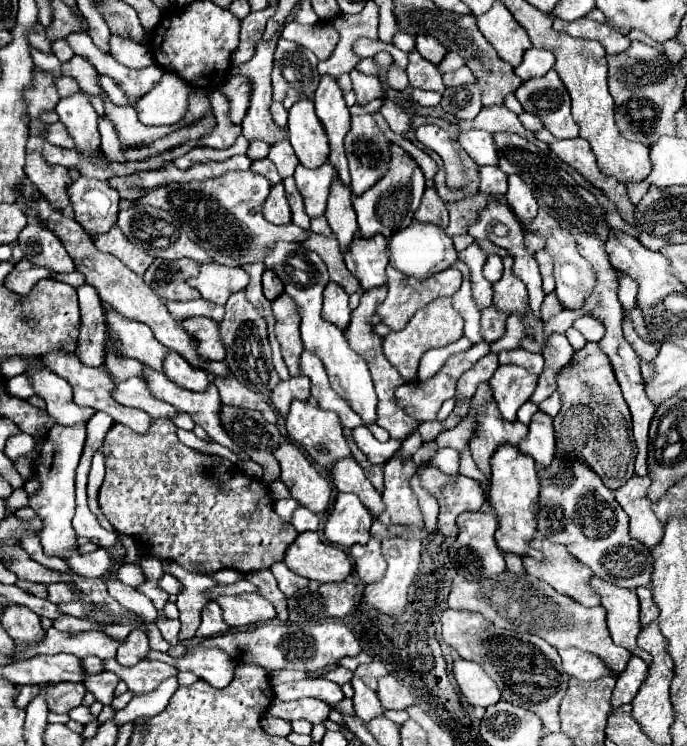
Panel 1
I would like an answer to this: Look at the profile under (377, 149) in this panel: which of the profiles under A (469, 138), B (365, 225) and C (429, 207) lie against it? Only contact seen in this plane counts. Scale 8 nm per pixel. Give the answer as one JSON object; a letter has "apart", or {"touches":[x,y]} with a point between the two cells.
{"A":"apart","B":{"touches":[382,177]},"C":"apart"}

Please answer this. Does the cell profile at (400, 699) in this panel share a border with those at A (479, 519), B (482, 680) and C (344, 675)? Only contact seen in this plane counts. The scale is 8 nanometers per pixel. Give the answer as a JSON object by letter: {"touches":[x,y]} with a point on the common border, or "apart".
{"A":"apart","B":"apart","C":"apart"}

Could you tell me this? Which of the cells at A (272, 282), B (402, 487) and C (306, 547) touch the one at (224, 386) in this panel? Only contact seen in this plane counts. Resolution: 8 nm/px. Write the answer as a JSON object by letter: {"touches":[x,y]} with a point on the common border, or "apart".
{"A":"apart","B":"apart","C":"apart"}

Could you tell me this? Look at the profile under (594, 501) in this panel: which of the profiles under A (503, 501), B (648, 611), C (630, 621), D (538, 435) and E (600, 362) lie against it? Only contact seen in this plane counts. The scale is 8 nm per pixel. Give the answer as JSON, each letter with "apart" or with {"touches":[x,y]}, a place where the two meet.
{"A":{"touches":[538,501]},"B":{"touches":[641,586]},"C":{"touches":[614,583]},"D":{"touches":[548,465]},"E":{"touches":[590,468]}}

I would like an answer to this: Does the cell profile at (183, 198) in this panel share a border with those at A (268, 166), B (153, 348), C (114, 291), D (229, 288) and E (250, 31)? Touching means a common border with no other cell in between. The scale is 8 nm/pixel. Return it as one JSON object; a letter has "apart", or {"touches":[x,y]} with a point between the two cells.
{"A":{"touches":[262,175]},"B":"apart","C":"apart","D":{"touches":[225,264]},"E":"apart"}

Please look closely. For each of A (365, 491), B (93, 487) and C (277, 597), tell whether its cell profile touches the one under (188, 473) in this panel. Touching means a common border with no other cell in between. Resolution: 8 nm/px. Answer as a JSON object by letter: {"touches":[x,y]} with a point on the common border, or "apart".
{"A":"apart","B":{"touches":[99,492]},"C":{"touches":[257,570]}}

